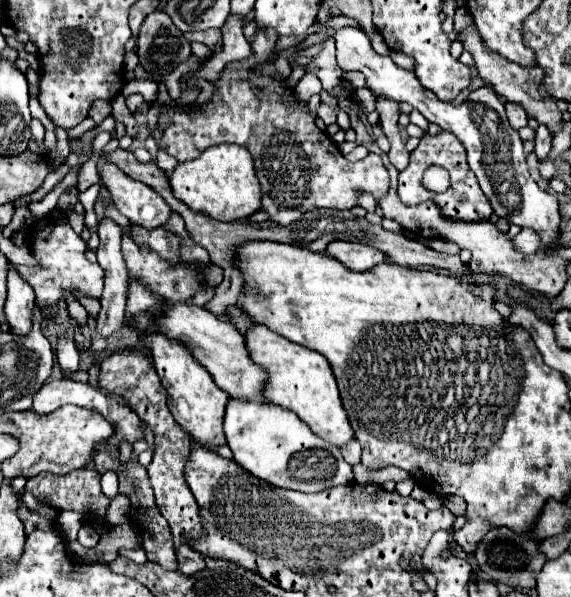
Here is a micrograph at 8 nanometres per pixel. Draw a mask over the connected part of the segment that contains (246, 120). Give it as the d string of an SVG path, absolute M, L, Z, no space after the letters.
M276 32L256 34L252 40L252 56L228 64L222 70L222 76L214 82L216 94L202 106L202 116L188 122L188 112L176 112L174 102L164 104L162 110L172 116L172 126L162 134L160 148L178 162L186 162L198 158L214 144L242 144L256 164L256 176L262 186L262 210L268 214L268 220L280 226L300 220L304 212L316 206L352 210L364 194L372 194L376 202L382 200L388 192L390 176L378 154L348 162L330 136L316 128L314 114L306 112L306 104L284 86L284 76L254 76L250 72L272 56L276 40Z

